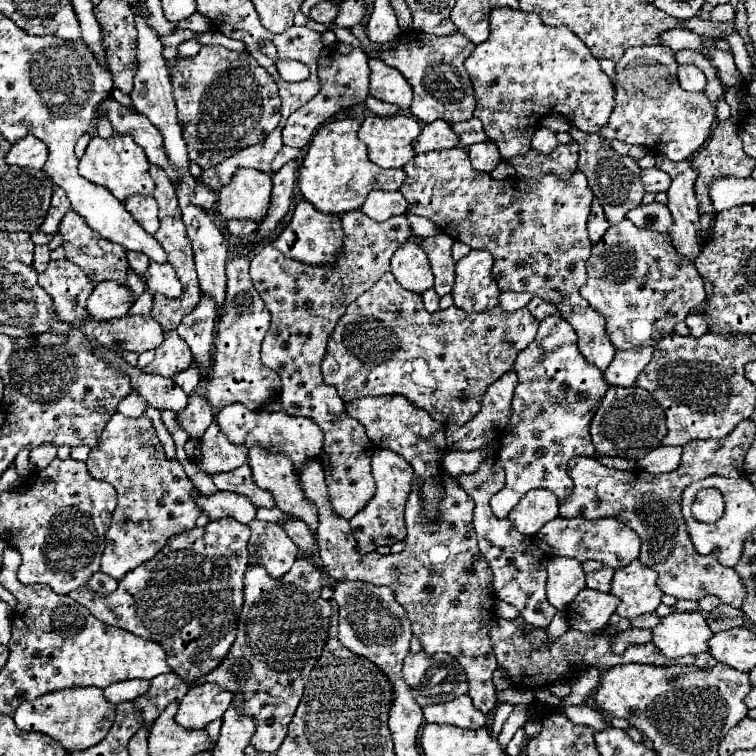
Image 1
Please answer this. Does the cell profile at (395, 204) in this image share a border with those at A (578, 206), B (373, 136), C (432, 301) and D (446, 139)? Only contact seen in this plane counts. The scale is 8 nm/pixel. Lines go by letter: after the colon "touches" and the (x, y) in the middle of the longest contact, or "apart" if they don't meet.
A: touches (405, 199)
B: apart
C: apart
D: apart

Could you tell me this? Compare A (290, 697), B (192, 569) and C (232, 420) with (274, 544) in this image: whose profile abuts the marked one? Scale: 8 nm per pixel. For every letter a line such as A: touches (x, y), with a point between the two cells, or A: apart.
A: touches (268, 571)
B: touches (247, 543)
C: apart

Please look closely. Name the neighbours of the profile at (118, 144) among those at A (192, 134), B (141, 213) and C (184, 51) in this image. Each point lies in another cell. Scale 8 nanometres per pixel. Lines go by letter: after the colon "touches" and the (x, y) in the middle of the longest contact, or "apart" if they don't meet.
A: apart
B: touches (137, 194)
C: apart

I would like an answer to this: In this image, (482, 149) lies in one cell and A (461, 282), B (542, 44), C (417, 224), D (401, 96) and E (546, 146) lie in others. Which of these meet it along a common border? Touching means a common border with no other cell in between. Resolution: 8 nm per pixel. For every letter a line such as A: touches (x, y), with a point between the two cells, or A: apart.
A: apart
B: touches (497, 148)
C: apart
D: apart
E: apart

